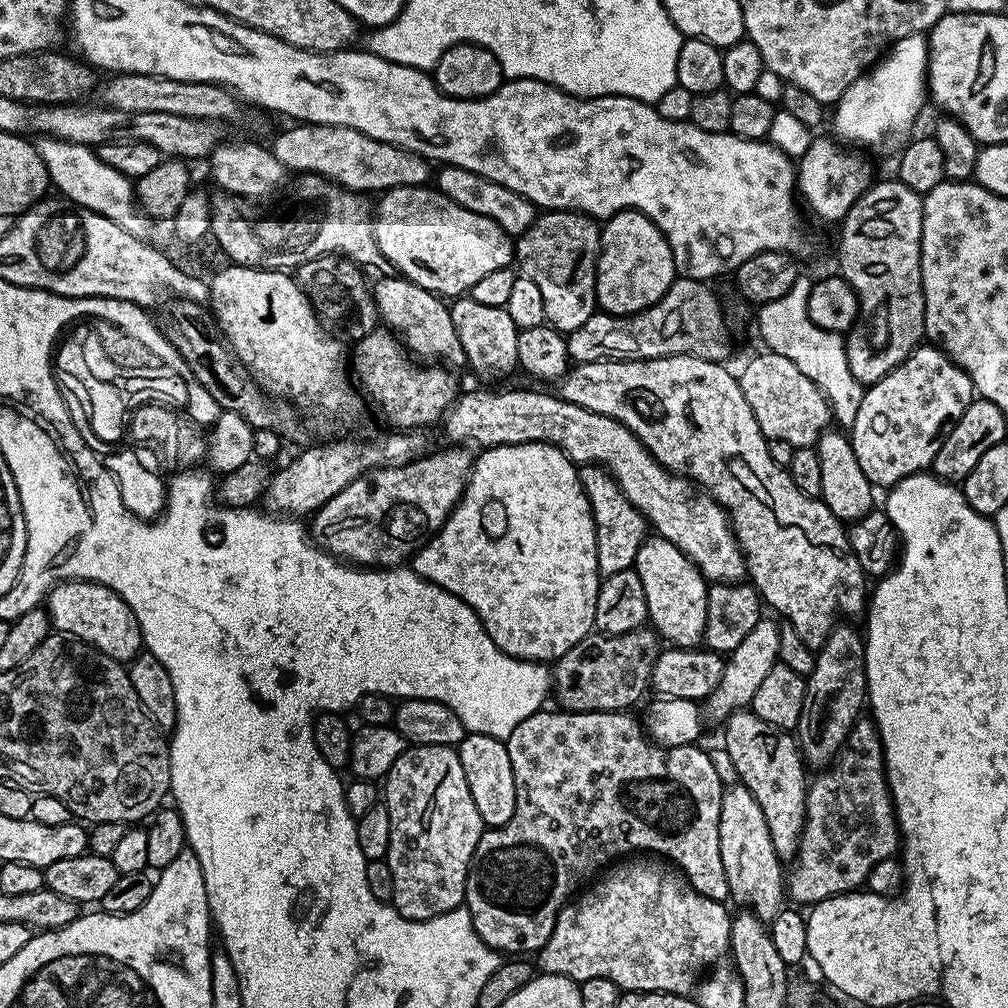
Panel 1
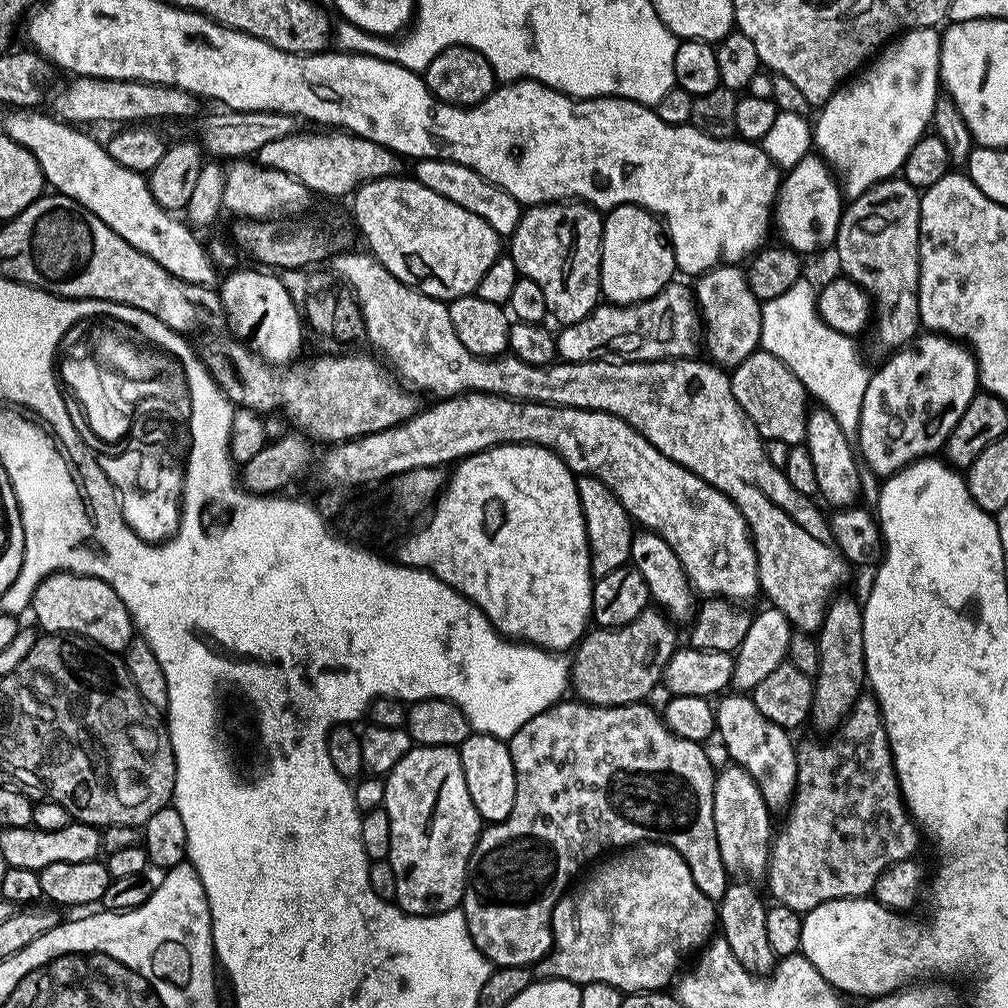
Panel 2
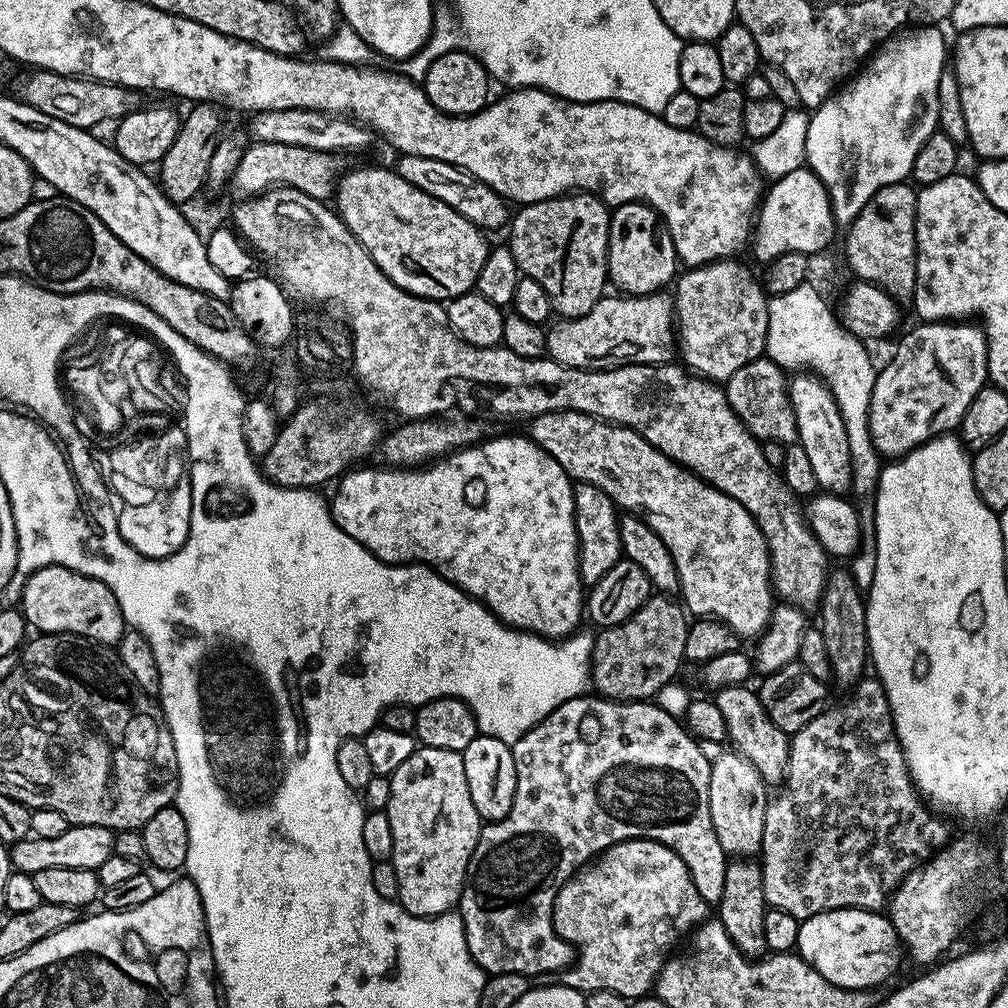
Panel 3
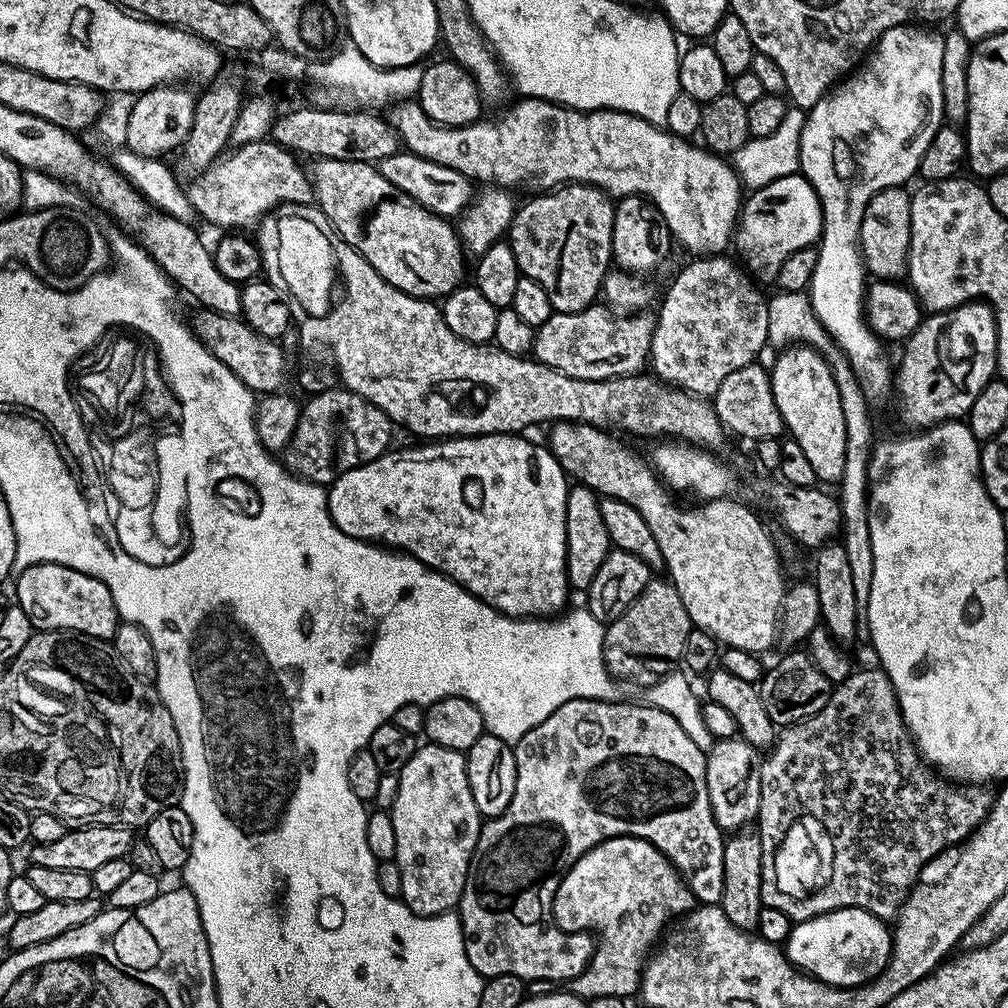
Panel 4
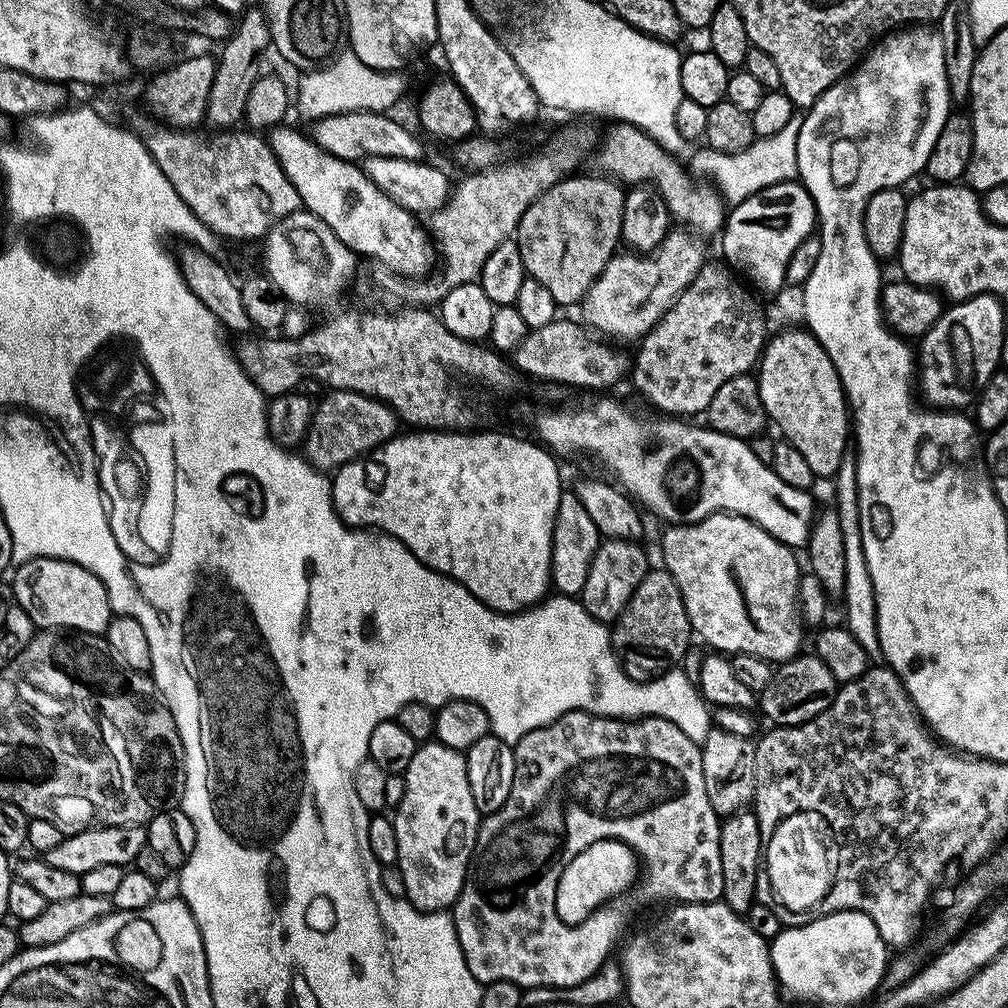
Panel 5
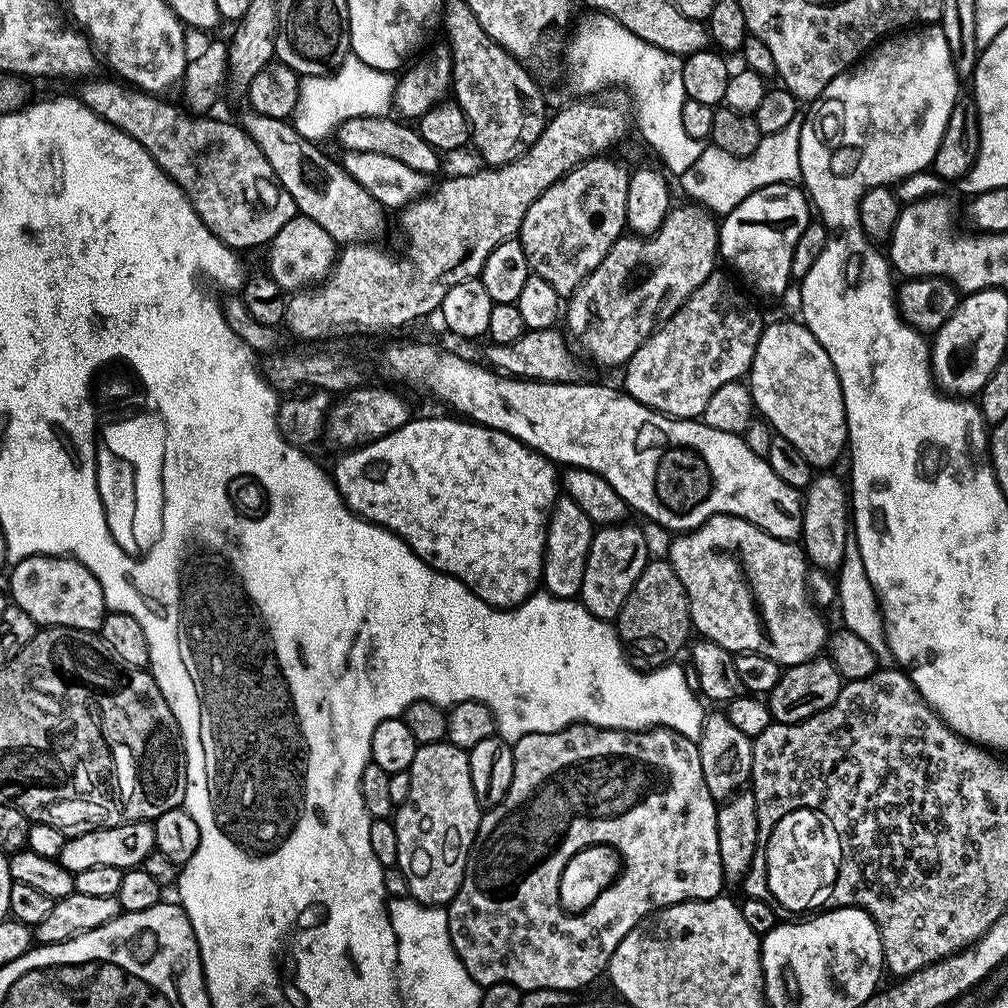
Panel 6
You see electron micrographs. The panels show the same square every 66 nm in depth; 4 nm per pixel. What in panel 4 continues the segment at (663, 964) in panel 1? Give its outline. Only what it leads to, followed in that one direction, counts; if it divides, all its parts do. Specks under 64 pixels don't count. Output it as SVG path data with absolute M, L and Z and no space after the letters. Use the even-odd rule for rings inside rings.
M612 836L594 845L570 866L552 903L552 918L563 932L594 934L590 962L582 974L567 981L567 991L587 1001L635 997L644 965L665 931L664 923L672 915L683 917L697 904L680 871L650 842L637 836Z

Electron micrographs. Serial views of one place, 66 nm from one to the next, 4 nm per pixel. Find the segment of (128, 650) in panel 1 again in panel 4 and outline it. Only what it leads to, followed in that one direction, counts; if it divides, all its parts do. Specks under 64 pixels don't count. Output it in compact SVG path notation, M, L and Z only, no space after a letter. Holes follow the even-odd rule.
M35 564L16 579L15 603L26 610L33 629L46 632L81 632L99 640L111 641L118 617L110 590L98 578L61 564Z

